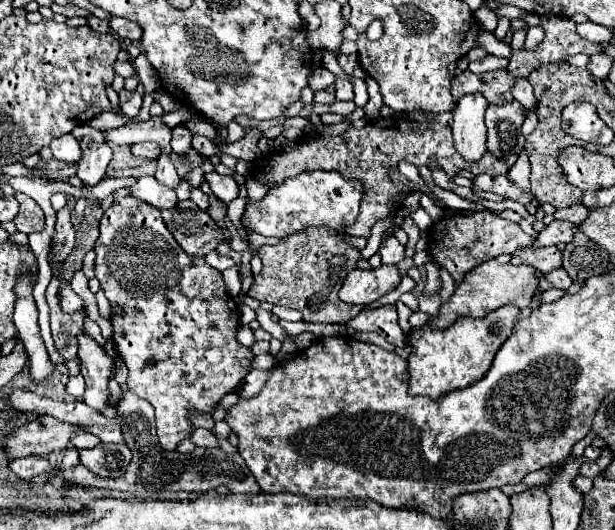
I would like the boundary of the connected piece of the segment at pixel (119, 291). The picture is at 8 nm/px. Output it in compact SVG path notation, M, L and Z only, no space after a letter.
M122 197L120 201L112 203L100 219L100 237L96 241L96 279L100 281L106 297L110 303L114 305L120 305L124 309L124 315L120 317L112 317L112 325L114 325L114 345L116 345L116 351L120 353L120 357L124 359L126 367L128 367L128 391L146 399L154 411L156 411L156 429L158 429L158 439L160 439L160 445L168 451L176 449L176 443L180 443L182 439L186 439L192 431L192 427L188 425L188 411L190 409L200 409L200 411L212 411L212 407L226 395L226 393L236 393L244 381L244 377L248 375L250 371L250 365L254 361L254 353L250 347L244 347L238 343L236 339L236 333L238 333L238 327L240 327L240 309L238 309L238 303L226 293L226 285L224 285L224 279L222 275L212 269L204 257L188 257L180 245L174 241L172 233L166 229L164 221L162 221L162 215L160 215L160 209L152 209L150 205L146 205L146 201L140 201L138 197Z

